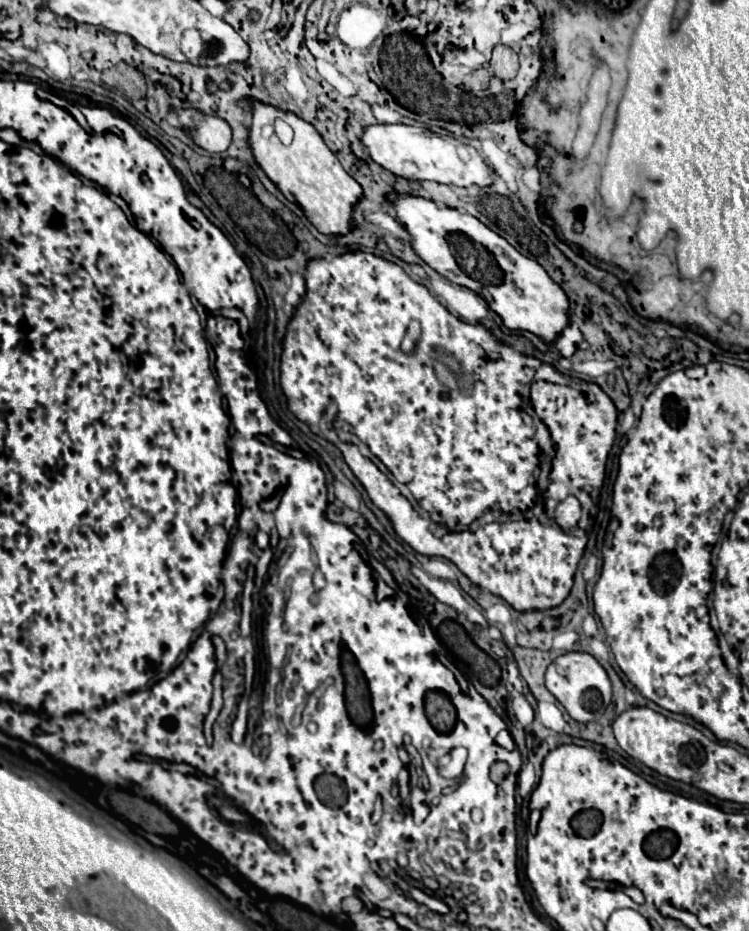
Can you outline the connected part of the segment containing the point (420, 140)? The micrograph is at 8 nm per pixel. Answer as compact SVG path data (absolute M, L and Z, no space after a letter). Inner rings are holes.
M368 125L360 135L362 147L368 149L372 161L408 181L436 181L458 187L486 187L492 183L492 169L476 153L474 147L460 143L452 135L436 135L426 127L410 125Z

